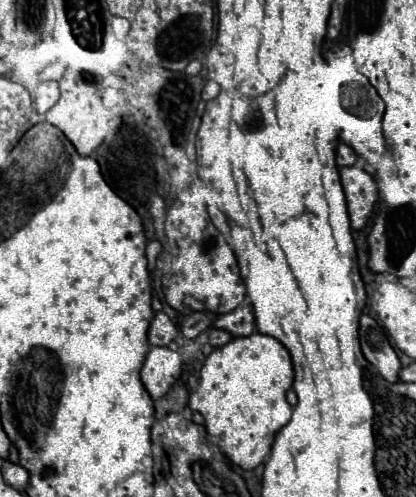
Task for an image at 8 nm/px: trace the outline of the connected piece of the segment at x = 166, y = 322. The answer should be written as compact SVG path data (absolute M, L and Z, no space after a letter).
M156 312L150 322L148 342L158 346L168 346L174 340L174 336L176 336L176 326L172 324L172 320L164 312Z

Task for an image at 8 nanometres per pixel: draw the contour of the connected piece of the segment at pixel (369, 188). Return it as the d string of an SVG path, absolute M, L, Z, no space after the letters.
M354 164L340 168L340 178L348 202L350 224L354 230L360 230L372 214L372 206L378 198L378 188L370 174L366 174L362 168Z

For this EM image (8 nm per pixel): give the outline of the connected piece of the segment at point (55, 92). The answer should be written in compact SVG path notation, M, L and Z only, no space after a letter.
M46 82L36 90L36 98L34 98L34 108L38 114L48 112L60 98L60 90L58 90L58 82Z

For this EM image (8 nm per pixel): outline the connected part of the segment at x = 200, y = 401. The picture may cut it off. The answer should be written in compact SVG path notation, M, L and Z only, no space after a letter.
M254 332L250 336L234 338L216 348L199 374L198 388L189 398L189 407L204 416L206 432L218 440L218 448L242 470L254 470L270 454L274 434L290 420L292 406L286 402L286 390L292 386L292 362L288 350L272 336Z

